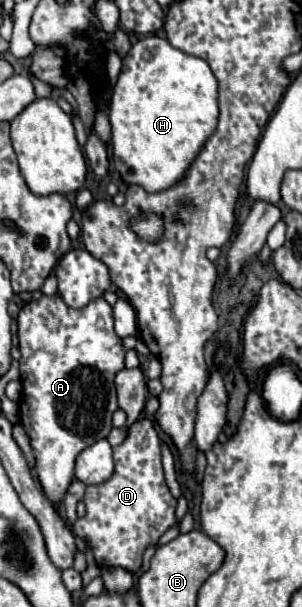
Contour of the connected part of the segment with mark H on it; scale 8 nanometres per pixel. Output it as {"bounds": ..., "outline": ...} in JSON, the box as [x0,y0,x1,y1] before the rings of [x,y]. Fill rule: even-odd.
{"bounds":[108,35,218,193],"outline":[[[148,35],[132,45],[130,53],[122,59],[122,71],[114,85],[108,115],[112,125],[112,159],[116,171],[126,183],[140,185],[148,193],[160,193],[186,177],[186,171],[202,151],[204,143],[212,137],[218,123],[218,83],[214,81],[206,61],[182,53],[166,39]],[[144,51],[152,53],[150,61],[142,59]]]}

